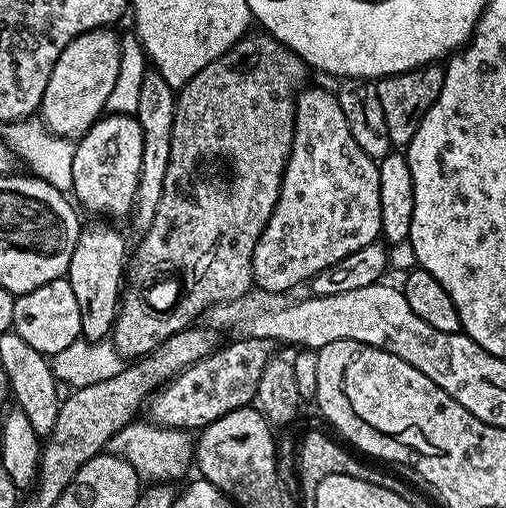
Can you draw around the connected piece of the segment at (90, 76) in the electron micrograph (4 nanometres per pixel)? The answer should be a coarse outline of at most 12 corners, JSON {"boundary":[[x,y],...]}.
{"boundary":[[102,27],[55,59],[39,110],[80,138],[106,112],[121,39]]}

